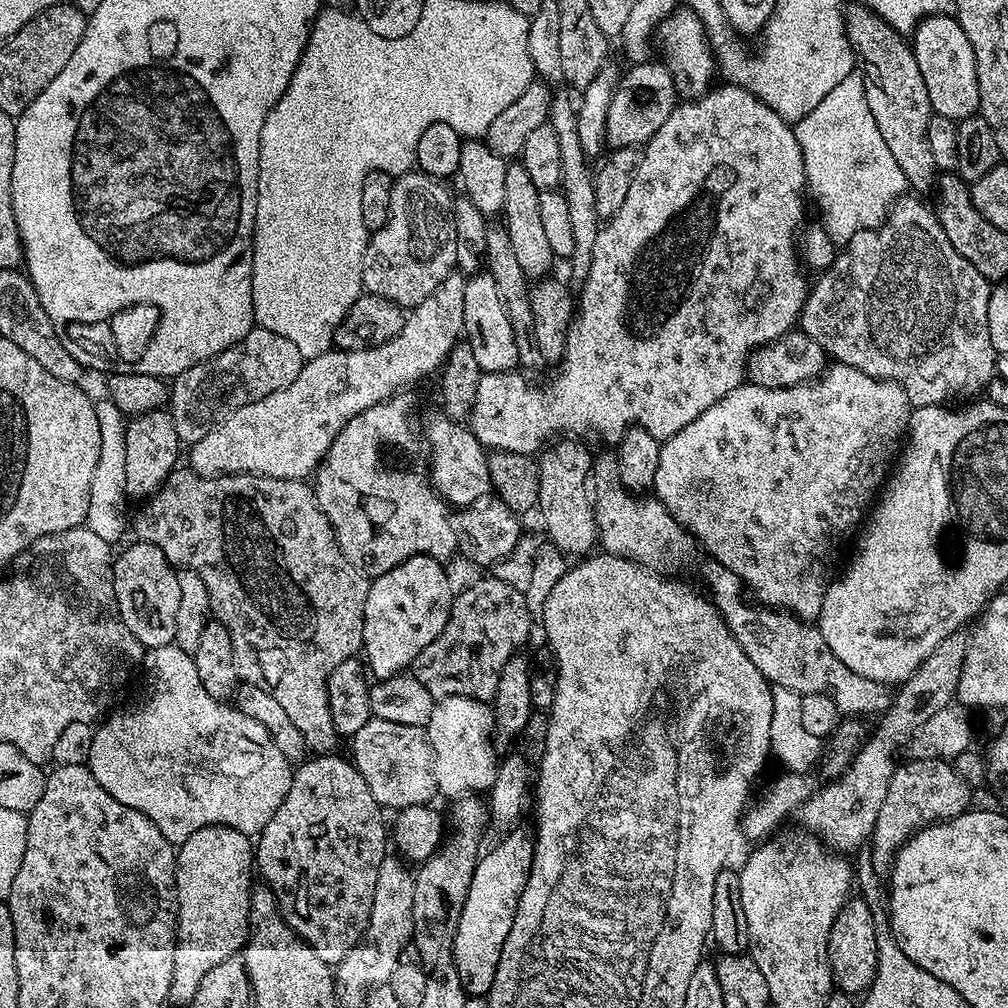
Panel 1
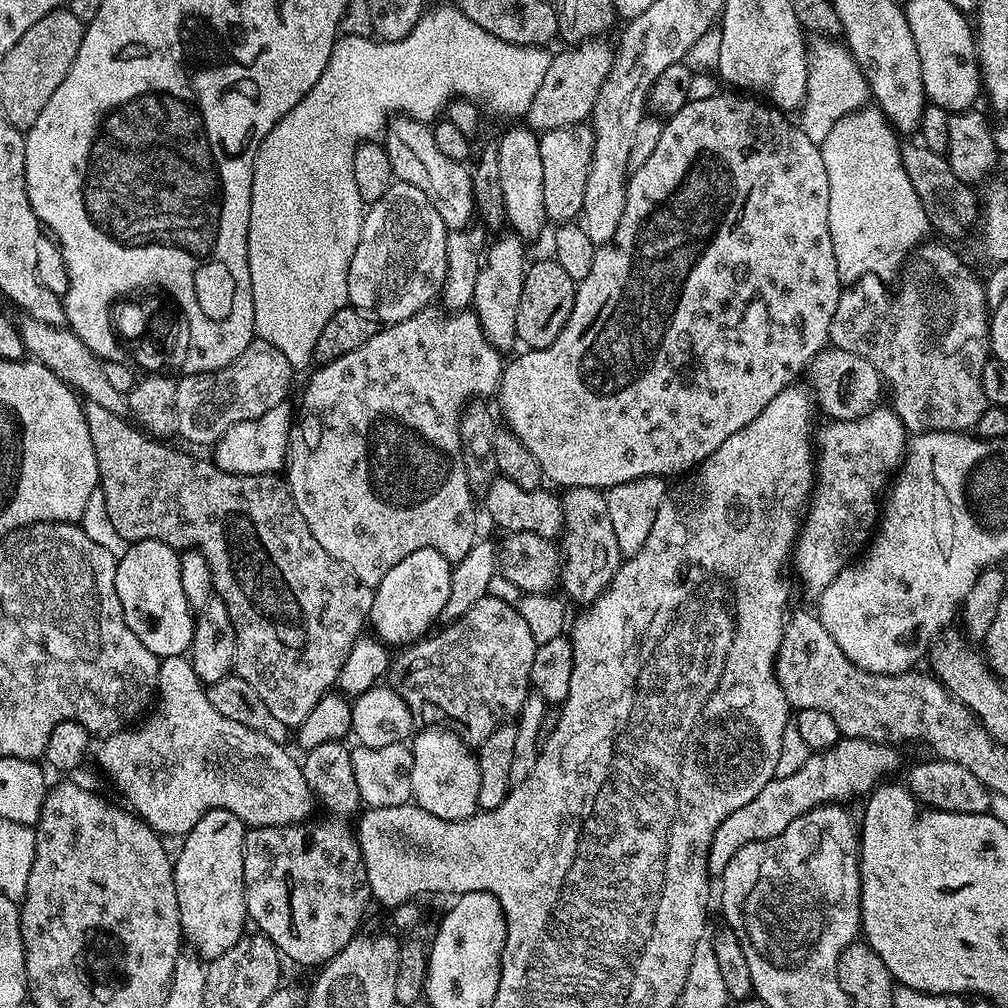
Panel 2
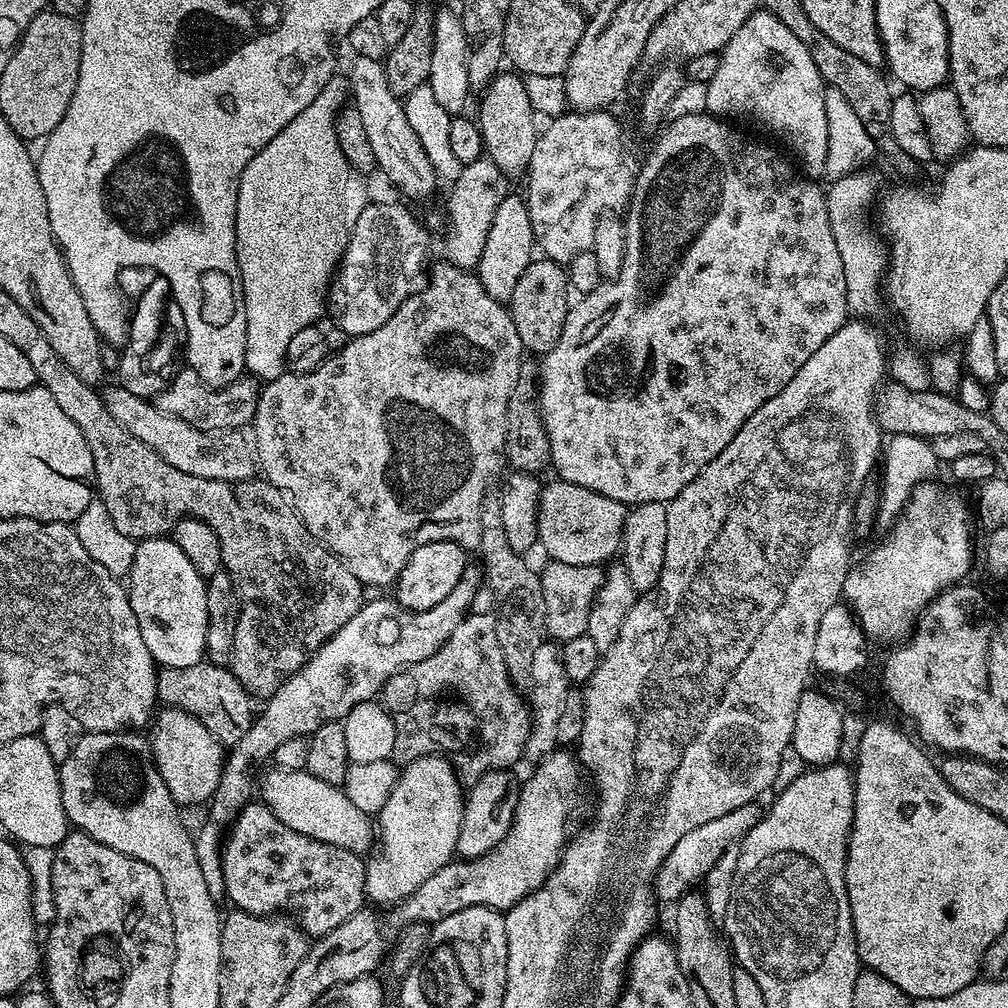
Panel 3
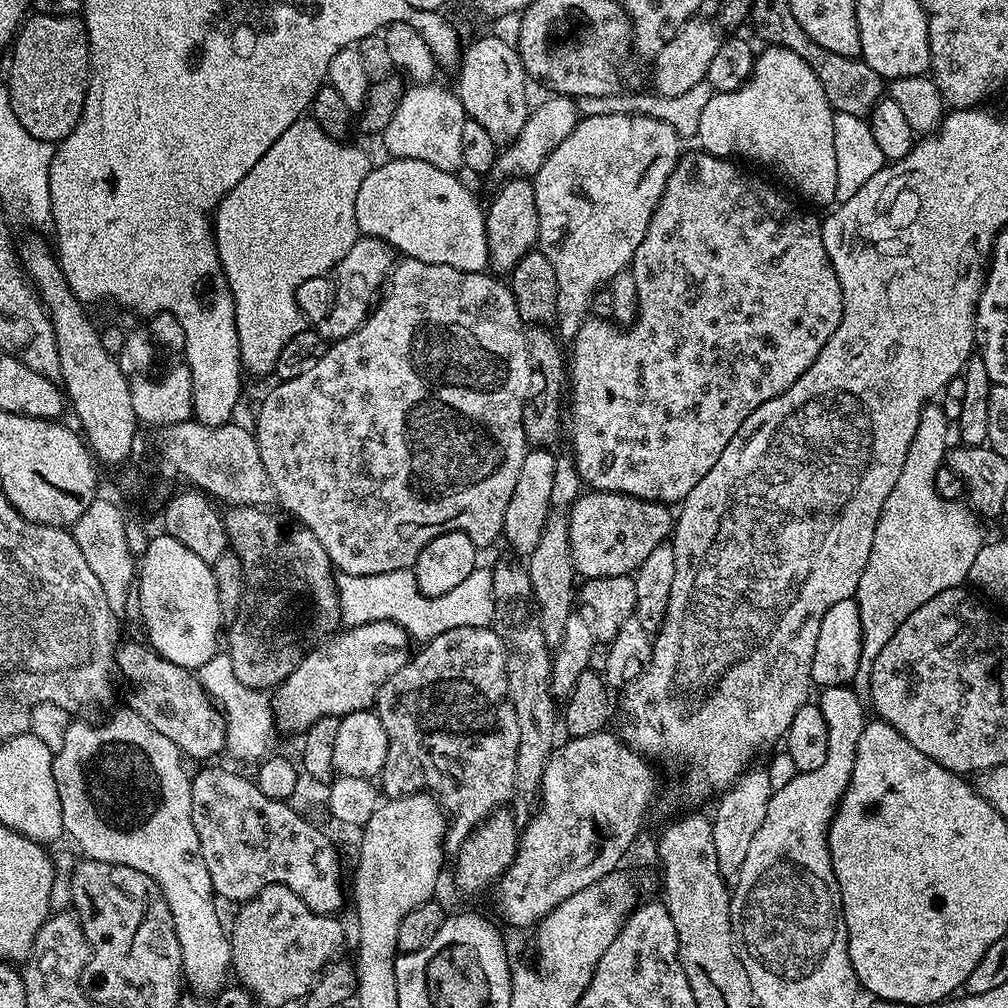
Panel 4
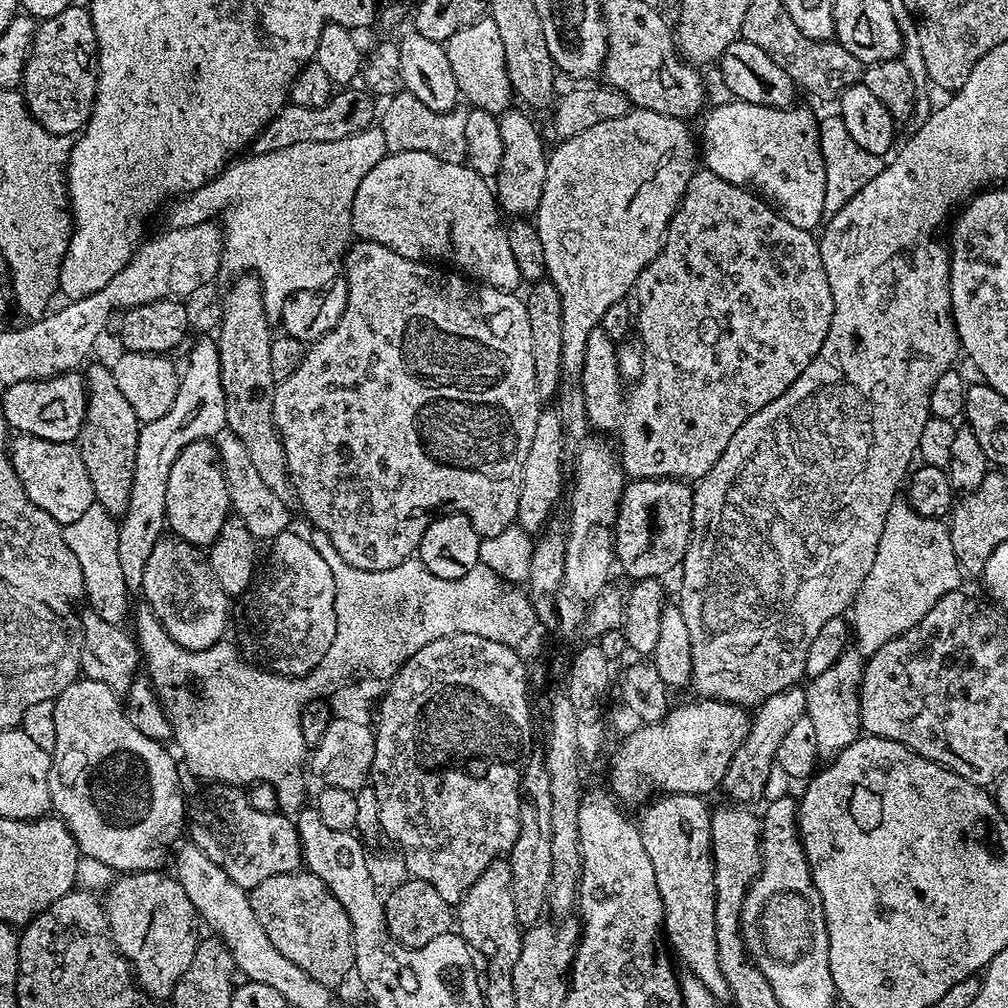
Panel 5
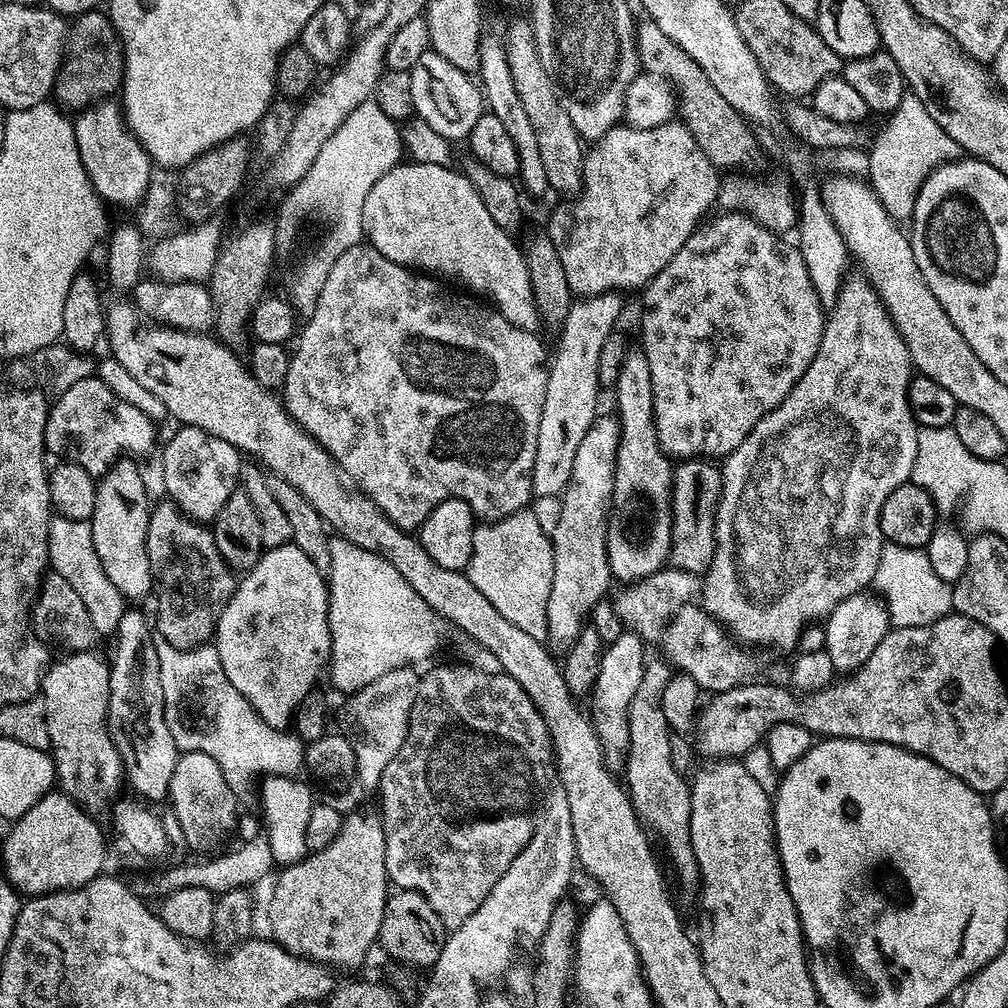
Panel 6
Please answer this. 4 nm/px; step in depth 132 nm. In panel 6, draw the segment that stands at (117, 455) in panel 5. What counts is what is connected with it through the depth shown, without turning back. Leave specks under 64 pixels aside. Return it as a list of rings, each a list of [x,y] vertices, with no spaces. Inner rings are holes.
[[[121,458],[108,469],[105,476],[99,477],[94,498],[94,514],[90,521],[94,550],[106,570],[106,578],[114,582],[125,601],[140,600],[154,588],[150,558],[146,550],[146,530],[150,499],[144,476],[136,469],[137,461]]]

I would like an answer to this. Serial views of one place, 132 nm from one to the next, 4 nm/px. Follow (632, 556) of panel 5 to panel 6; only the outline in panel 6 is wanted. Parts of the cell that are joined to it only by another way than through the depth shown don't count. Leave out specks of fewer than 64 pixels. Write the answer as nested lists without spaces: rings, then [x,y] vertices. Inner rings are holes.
[[[684,458],[675,465],[677,479],[672,485],[672,555],[671,567],[680,568],[683,572],[703,574],[707,572],[714,558],[716,549],[716,504],[720,501],[720,468],[708,458]]]

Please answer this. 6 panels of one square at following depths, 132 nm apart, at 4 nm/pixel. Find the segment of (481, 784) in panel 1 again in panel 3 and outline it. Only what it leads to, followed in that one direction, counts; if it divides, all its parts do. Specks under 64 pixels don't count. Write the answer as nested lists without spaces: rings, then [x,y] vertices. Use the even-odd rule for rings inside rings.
[[[440,754],[420,756],[396,777],[396,785],[378,814],[380,856],[369,855],[364,870],[364,894],[383,906],[399,904],[442,866],[453,863],[466,799],[452,761]]]

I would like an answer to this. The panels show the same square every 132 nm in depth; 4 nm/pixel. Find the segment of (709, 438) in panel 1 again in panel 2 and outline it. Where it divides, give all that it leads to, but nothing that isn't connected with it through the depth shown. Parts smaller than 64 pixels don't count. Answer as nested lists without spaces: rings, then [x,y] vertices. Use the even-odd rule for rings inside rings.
[[[876,406],[864,416],[853,420],[832,420],[821,432],[819,429],[818,479],[815,481],[814,491],[806,508],[800,535],[796,537],[794,545],[794,568],[796,564],[797,574],[810,587],[816,588],[815,590],[823,590],[826,586],[830,586],[830,582],[838,578],[841,570],[847,568],[861,555],[862,549],[869,543],[877,527],[878,517],[882,512],[882,493],[889,487],[894,473],[901,467],[906,455],[909,433],[895,410],[891,407],[882,407]]]

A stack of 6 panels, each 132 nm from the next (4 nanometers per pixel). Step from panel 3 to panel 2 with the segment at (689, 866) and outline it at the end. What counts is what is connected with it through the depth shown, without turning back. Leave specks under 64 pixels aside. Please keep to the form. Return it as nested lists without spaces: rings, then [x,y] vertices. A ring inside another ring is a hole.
[[[851,736],[837,739],[830,747],[809,753],[806,762],[794,774],[777,776],[762,788],[755,798],[730,814],[718,826],[708,849],[708,869],[723,873],[730,858],[750,841],[765,840],[786,830],[795,818],[816,808],[819,804],[842,802],[856,794],[869,793],[884,777],[900,764],[895,745],[868,737]]]

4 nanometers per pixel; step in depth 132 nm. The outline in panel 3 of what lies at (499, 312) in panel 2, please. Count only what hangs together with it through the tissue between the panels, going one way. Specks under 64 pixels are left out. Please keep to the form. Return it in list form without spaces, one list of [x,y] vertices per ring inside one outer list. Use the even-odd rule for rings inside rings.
[[[509,194],[494,213],[494,223],[490,225],[490,235],[486,238],[480,264],[474,270],[490,298],[501,302],[507,302],[511,298],[514,286],[518,286],[518,278],[522,278],[522,270],[526,270],[526,266],[530,266],[534,259],[535,243],[525,197]]]

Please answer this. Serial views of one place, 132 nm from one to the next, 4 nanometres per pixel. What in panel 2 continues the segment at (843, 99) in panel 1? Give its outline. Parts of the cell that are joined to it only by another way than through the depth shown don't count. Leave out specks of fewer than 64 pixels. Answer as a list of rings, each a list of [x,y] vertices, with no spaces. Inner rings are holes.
[[[865,106],[843,116],[820,145],[828,182],[827,222],[841,283],[850,286],[868,275],[876,275],[883,280],[897,277],[907,261],[908,253],[925,239],[924,234],[929,233],[931,224],[902,166],[900,142],[895,129],[879,108]]]

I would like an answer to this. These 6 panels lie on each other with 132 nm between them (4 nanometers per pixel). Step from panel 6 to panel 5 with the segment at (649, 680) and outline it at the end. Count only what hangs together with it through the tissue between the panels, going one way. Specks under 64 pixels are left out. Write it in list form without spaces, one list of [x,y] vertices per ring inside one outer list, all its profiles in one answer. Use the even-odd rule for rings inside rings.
[[[661,795],[643,809],[645,812],[638,816],[638,827],[662,898],[662,932],[676,951],[675,959],[680,959],[685,964],[683,967],[692,972],[714,998],[727,1001],[730,993],[726,974],[722,974],[718,962],[718,930],[714,918],[716,867],[712,861],[712,812],[704,803],[698,796]]]

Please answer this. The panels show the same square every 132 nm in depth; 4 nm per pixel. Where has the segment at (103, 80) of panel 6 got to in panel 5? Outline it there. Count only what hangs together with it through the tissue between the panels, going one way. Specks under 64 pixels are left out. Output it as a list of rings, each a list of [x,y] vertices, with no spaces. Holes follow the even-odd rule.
[[[73,6],[54,18],[39,21],[25,62],[22,81],[24,105],[48,132],[75,137],[88,123],[92,113],[99,69],[98,42],[87,7]]]

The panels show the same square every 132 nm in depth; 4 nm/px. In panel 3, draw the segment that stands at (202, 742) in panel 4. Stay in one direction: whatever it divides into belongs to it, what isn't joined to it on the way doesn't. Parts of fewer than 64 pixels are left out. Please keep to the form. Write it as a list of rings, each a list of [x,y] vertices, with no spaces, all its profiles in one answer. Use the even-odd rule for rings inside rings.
[[[201,662],[185,668],[160,668],[156,673],[156,694],[159,703],[175,706],[189,712],[215,740],[225,746],[237,744],[250,730],[254,719],[254,708],[250,693],[238,682],[238,678],[227,667],[211,662]]]

